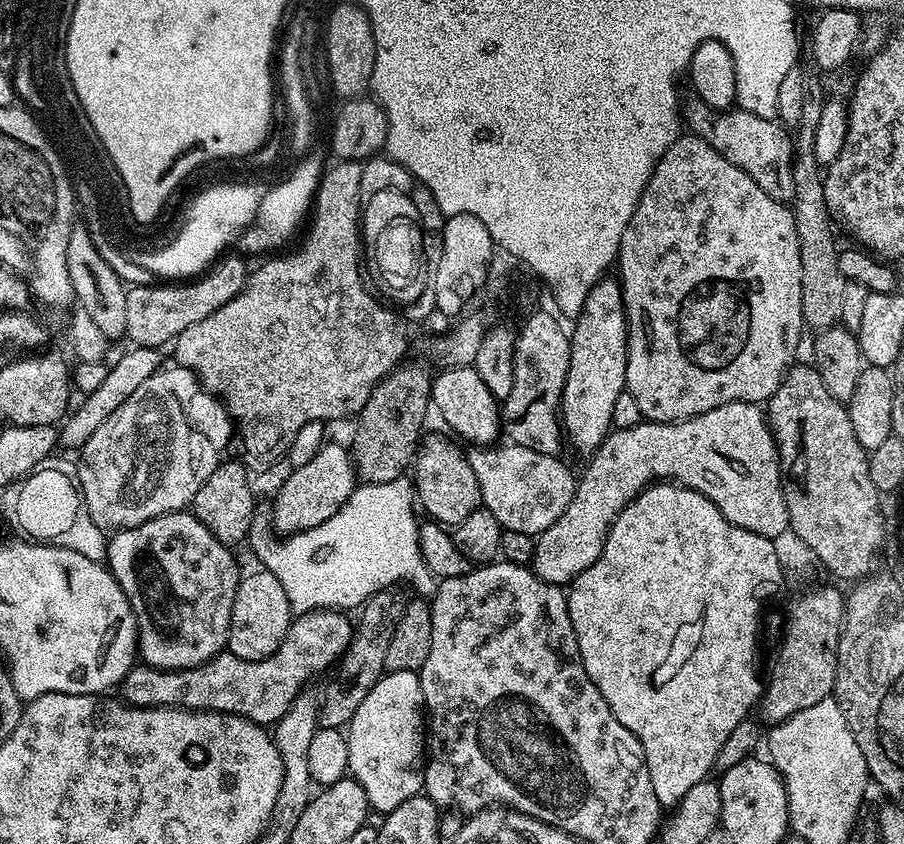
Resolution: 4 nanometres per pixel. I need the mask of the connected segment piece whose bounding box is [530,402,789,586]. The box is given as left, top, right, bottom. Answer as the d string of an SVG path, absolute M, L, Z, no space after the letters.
M730 402L706 414L680 420L677 424L653 424L642 422L638 426L618 428L608 433L596 451L587 457L584 473L579 473L576 489L570 498L570 506L548 529L535 537L534 558L530 565L532 573L542 582L571 585L602 554L602 546L612 529L612 523L620 511L645 488L657 482L675 482L682 488L693 488L718 506L720 513L734 526L742 526L754 534L780 538L789 531L788 511L784 497L784 477L780 470L780 455L776 439L768 427L766 412L759 404Z

